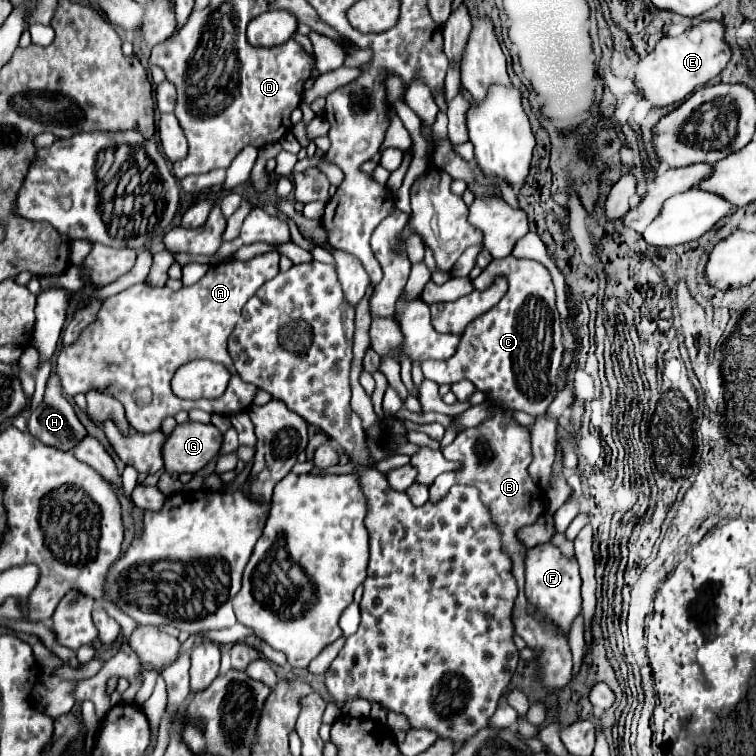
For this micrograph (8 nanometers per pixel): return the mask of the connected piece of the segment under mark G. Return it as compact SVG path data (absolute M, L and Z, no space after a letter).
M187 421L177 425L163 445L163 461L169 473L197 473L215 459L223 445L223 433L215 425Z

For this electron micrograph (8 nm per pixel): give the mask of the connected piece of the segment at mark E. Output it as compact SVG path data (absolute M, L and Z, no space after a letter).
M711 19L701 21L679 37L663 37L657 47L645 59L641 59L635 73L635 83L641 89L643 99L649 99L657 107L675 105L715 79L727 67L733 53L731 45L725 39L725 31L727 27L723 21Z

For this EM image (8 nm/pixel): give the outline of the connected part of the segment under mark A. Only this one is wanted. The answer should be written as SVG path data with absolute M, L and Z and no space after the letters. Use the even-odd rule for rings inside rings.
M269 251L263 255L257 255L247 261L223 261L213 267L209 267L207 275L191 285L191 287L181 287L179 291L171 291L169 287L151 287L147 283L133 285L109 299L103 301L97 321L91 323L79 337L79 341L71 347L63 347L57 359L57 377L61 379L61 387L67 395L77 395L77 393L87 393L91 387L111 393L117 397L125 411L129 425L141 433L151 433L161 427L161 421L165 417L173 417L179 411L189 411L191 407L203 409L207 413L221 413L221 415L235 415L247 407L251 407L259 387L241 381L237 375L233 361L227 353L227 339L237 325L241 317L241 309L249 297L257 293L257 289L273 279L279 273L279 253ZM191 359L211 359L215 363L225 363L225 367L231 373L229 385L225 393L217 399L199 399L199 401L187 401L187 399L177 399L177 395L171 391L171 379L177 367Z

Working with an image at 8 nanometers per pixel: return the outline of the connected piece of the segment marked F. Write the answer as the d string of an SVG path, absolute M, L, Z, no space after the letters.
M547 543L547 545L537 545L527 551L525 559L527 571L525 571L525 593L529 599L529 609L545 613L553 623L569 631L575 615L581 609L581 577L579 577L579 567L575 559L565 559L559 551L559 547Z

